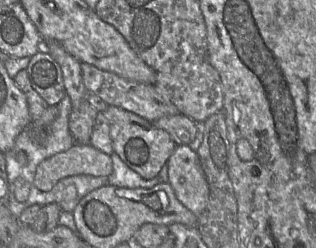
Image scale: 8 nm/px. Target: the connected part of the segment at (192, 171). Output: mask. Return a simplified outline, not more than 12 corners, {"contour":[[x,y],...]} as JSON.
{"contour":[[177,145],[168,183],[196,216],[209,185],[197,152]]}

